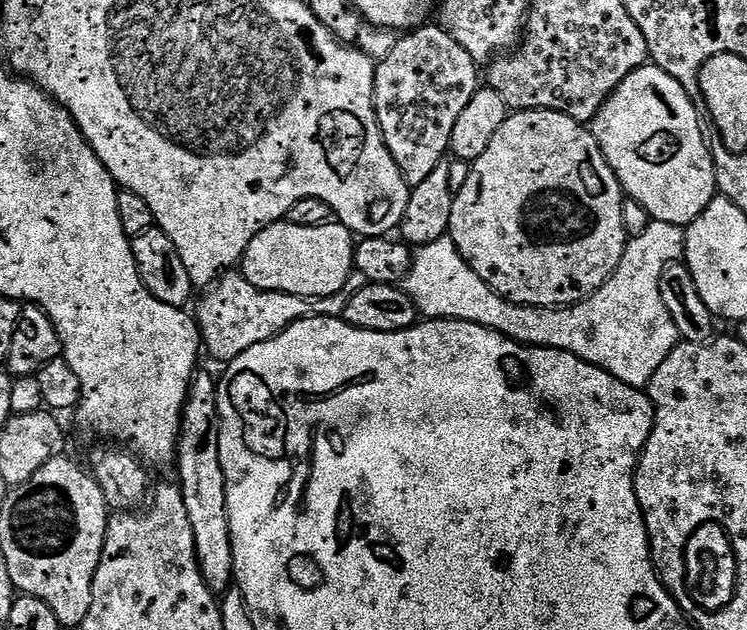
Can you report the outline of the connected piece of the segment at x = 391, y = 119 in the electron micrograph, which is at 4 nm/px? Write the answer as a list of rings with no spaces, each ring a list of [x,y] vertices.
[[[439,26],[413,28],[401,36],[404,37],[384,57],[379,57],[374,110],[398,170],[402,170],[409,186],[415,186],[434,171],[434,166],[445,163],[452,146],[454,122],[458,122],[458,114],[466,110],[478,87],[478,61]]]

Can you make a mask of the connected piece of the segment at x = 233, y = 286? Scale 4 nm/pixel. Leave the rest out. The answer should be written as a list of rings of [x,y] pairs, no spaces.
[[[239,270],[225,271],[211,290],[205,291],[200,305],[194,308],[194,319],[200,327],[202,348],[216,360],[227,362],[238,358],[250,346],[258,346],[258,342],[266,342],[274,338],[282,330],[286,330],[294,322],[304,320],[308,316],[343,317],[346,306],[350,306],[350,298],[358,294],[365,286],[363,274],[353,270],[350,278],[346,278],[346,286],[333,296],[314,298],[313,296],[295,296],[270,290],[258,290],[258,286],[250,286],[244,273]]]

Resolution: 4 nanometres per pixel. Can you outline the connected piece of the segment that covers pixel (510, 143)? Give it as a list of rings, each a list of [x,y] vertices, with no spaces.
[[[541,108],[533,112],[512,112],[508,120],[502,122],[498,134],[494,134],[490,146],[486,146],[482,158],[471,161],[469,168],[472,169],[469,172],[467,169],[459,190],[452,197],[448,235],[470,270],[474,270],[474,274],[478,274],[478,278],[482,278],[482,282],[486,282],[486,286],[490,286],[490,290],[498,293],[503,300],[509,300],[511,304],[524,304],[528,308],[566,308],[569,304],[590,298],[590,294],[597,292],[611,278],[614,270],[618,270],[618,262],[622,262],[622,254],[630,239],[630,231],[624,225],[626,197],[610,162],[606,162],[598,142],[585,125],[561,112]]]

